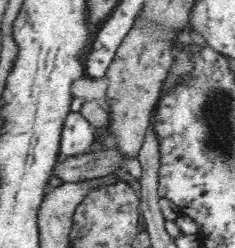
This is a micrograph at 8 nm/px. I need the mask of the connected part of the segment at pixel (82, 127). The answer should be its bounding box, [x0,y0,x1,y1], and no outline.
[60,112,96,157]

